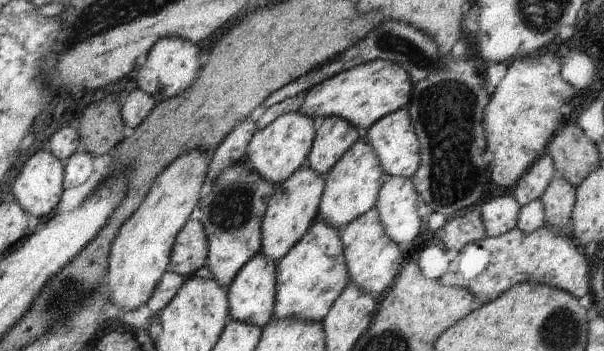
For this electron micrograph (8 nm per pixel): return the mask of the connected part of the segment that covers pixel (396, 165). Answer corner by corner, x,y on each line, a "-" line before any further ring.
407,107
385,116
379,123
375,123
365,132
365,138
379,155
386,177
411,178
419,170
422,162
421,143

